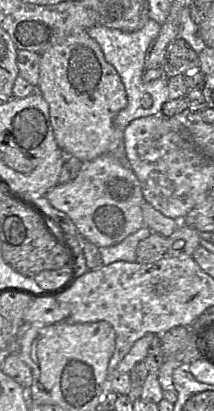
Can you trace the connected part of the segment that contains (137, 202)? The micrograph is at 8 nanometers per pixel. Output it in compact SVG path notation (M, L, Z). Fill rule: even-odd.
M112 154L83 162L73 180L57 184L45 196L54 208L70 217L78 232L87 241L99 248L119 244L144 226L144 198L140 182L132 169L124 167Z

